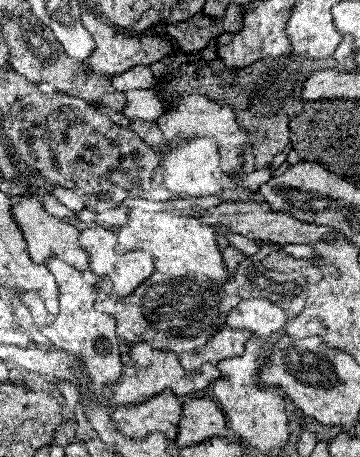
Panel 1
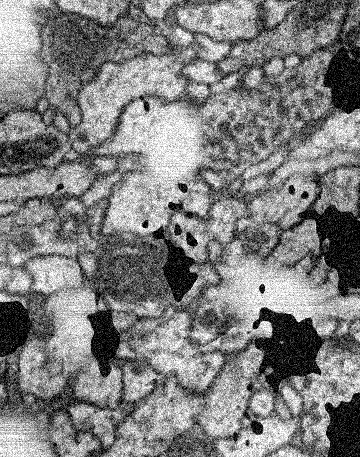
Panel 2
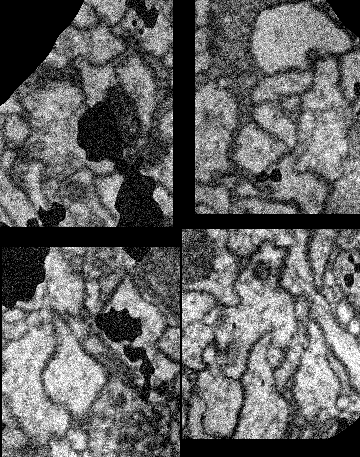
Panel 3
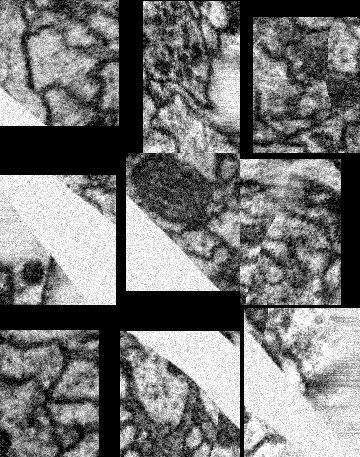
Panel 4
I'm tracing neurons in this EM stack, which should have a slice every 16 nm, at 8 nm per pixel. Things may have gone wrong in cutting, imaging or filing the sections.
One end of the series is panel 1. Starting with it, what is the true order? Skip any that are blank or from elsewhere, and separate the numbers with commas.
1, 4, 3, 2

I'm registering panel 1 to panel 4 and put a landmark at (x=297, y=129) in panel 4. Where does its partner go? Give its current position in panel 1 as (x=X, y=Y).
(x=257, y=183)

